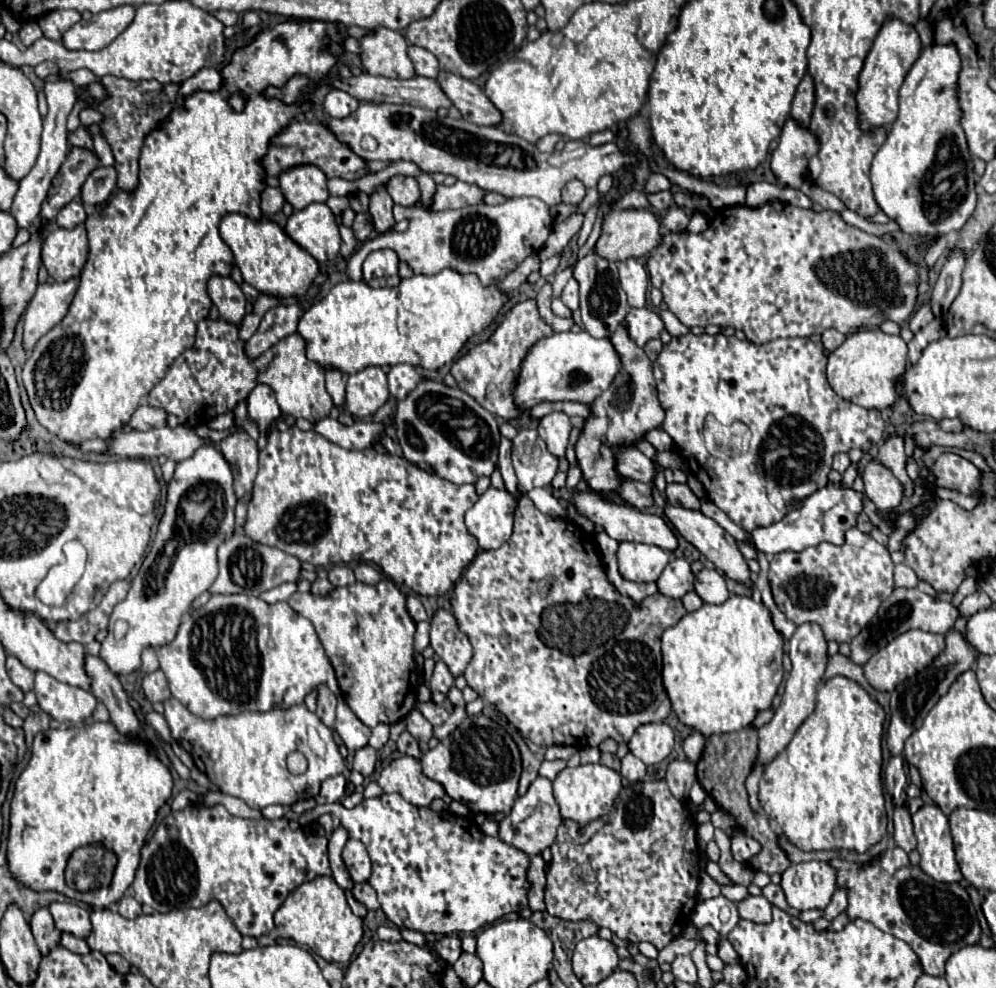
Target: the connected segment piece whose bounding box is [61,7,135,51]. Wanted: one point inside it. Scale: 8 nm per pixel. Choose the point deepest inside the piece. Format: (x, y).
(94, 34)

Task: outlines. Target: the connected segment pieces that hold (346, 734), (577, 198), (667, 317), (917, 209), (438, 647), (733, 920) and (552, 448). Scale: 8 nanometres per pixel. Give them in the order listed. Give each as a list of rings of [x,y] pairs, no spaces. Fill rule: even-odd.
[[[341,699],[337,705],[337,719],[335,719],[335,729],[339,733],[339,737],[343,739],[343,743],[347,745],[349,753],[355,753],[357,749],[365,747],[371,735],[371,729],[367,725],[363,725],[355,713],[347,707],[347,703]]]
[[[569,181],[563,191],[561,191],[561,201],[563,203],[571,203],[571,205],[577,205],[581,203],[581,199],[585,197],[585,187],[581,181]]]
[[[661,311],[661,319],[665,323],[665,329],[673,335],[673,337],[679,337],[679,335],[685,335],[689,329],[671,313],[671,311]]]
[[[929,45],[921,51],[921,57],[913,63],[911,71],[905,77],[905,83],[899,91],[899,117],[889,127],[887,141],[877,151],[871,165],[871,183],[873,195],[879,209],[893,219],[903,233],[915,237],[931,237],[939,239],[953,231],[961,231],[965,221],[971,217],[977,195],[975,195],[975,179],[971,159],[967,159],[969,183],[971,183],[971,199],[959,199],[959,207],[951,207],[951,211],[943,211],[943,207],[927,207],[921,197],[921,179],[935,163],[935,155],[939,151],[939,143],[943,139],[955,139],[957,149],[967,155],[965,133],[959,125],[961,109],[957,105],[957,77],[961,69],[961,57],[953,45]]]
[[[439,609],[431,621],[431,647],[439,659],[449,667],[451,675],[463,675],[465,667],[471,661],[473,647],[457,627],[457,621],[451,611]]]
[[[719,895],[715,899],[705,899],[705,901],[697,903],[693,909],[691,921],[697,929],[711,925],[721,937],[725,937],[737,925],[739,913],[737,913],[735,903],[731,903],[729,899]]]
[[[549,413],[539,421],[537,433],[547,443],[547,451],[555,457],[565,457],[565,449],[569,445],[571,423],[565,413]]]

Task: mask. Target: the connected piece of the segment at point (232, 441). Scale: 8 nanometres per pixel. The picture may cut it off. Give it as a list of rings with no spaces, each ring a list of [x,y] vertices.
[[[245,431],[231,433],[219,443],[219,451],[231,465],[237,499],[241,499],[243,495],[249,495],[257,475],[257,457],[259,457],[257,441],[251,439]]]

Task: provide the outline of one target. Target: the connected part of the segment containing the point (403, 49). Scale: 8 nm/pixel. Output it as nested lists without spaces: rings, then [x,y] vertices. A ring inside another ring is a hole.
[[[379,27],[375,35],[361,39],[361,47],[361,61],[367,73],[391,79],[415,77],[415,67],[407,55],[407,41],[399,31]]]

